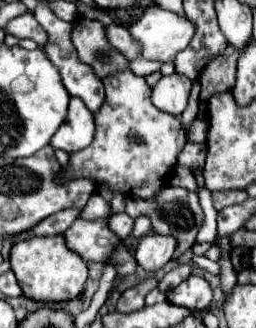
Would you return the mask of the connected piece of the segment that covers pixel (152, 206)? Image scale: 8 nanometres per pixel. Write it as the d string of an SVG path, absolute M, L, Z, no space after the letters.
M165 187L161 191L161 195L155 201L145 201L145 199L137 199L137 197L127 197L125 201L125 211L137 219L139 215L151 215L151 225L155 229L155 233L159 235L171 235L177 239L177 249L175 255L179 257L181 253L185 253L193 243L195 243L195 235L203 225L203 209L199 205L199 197L193 191L187 191L183 187Z

